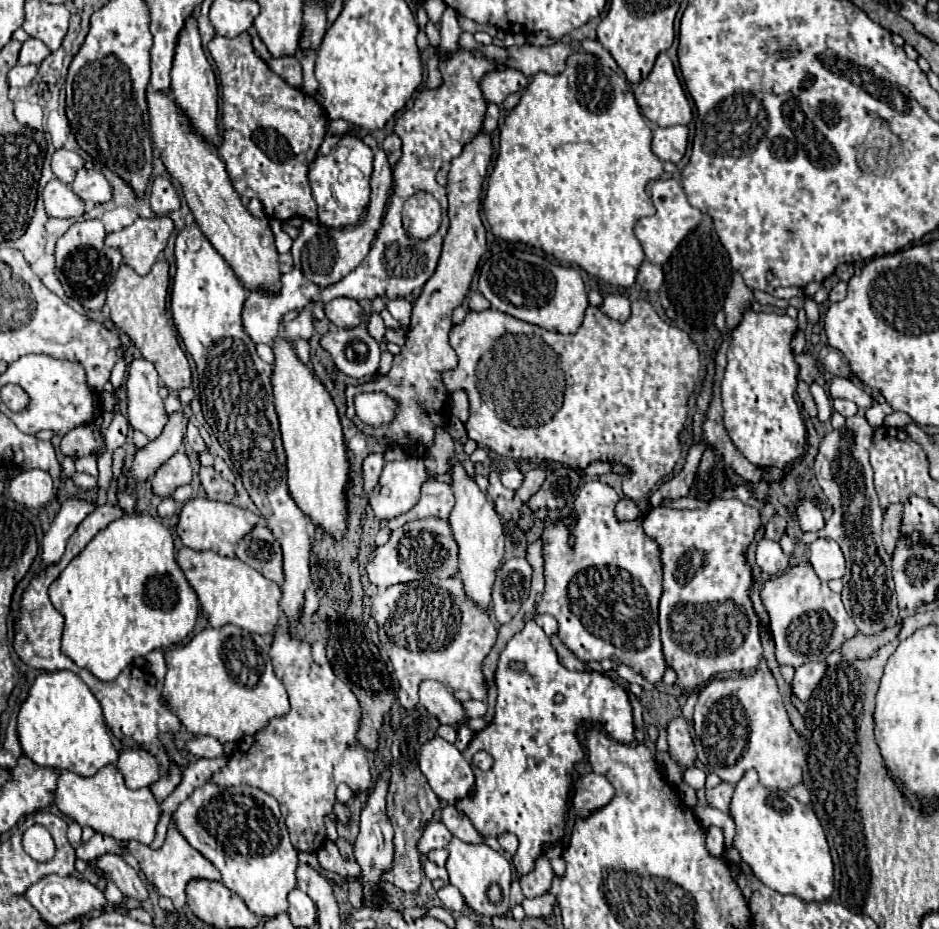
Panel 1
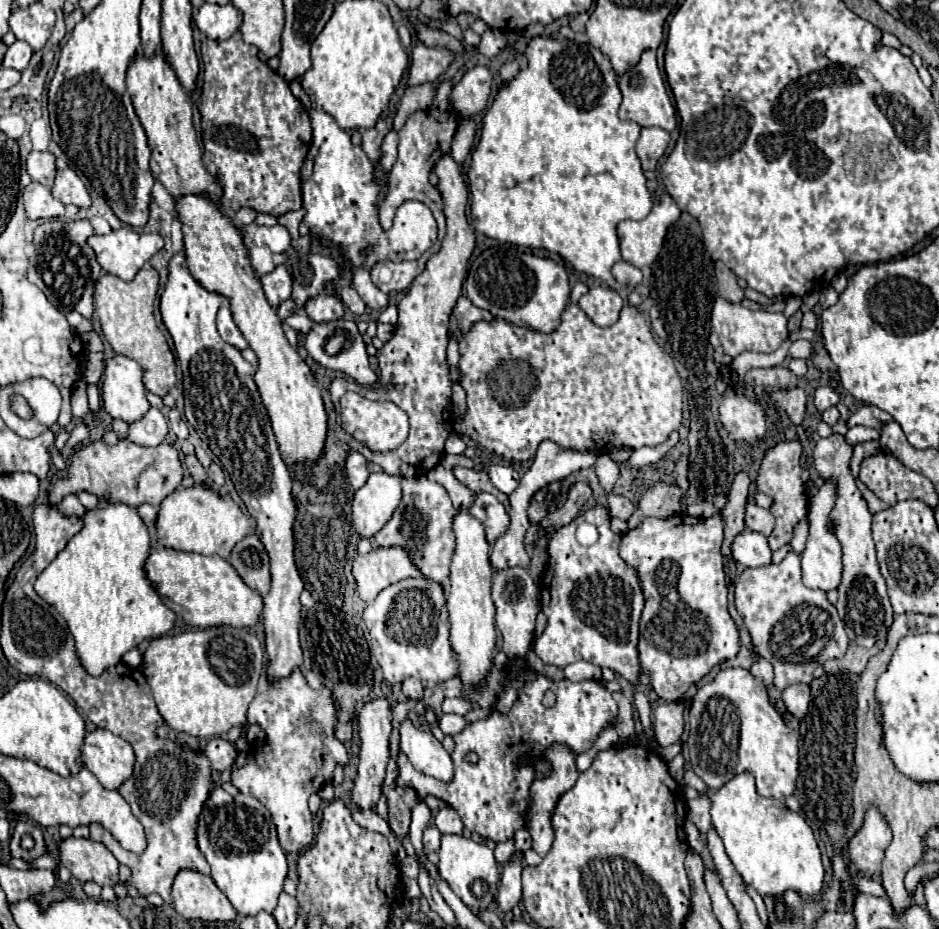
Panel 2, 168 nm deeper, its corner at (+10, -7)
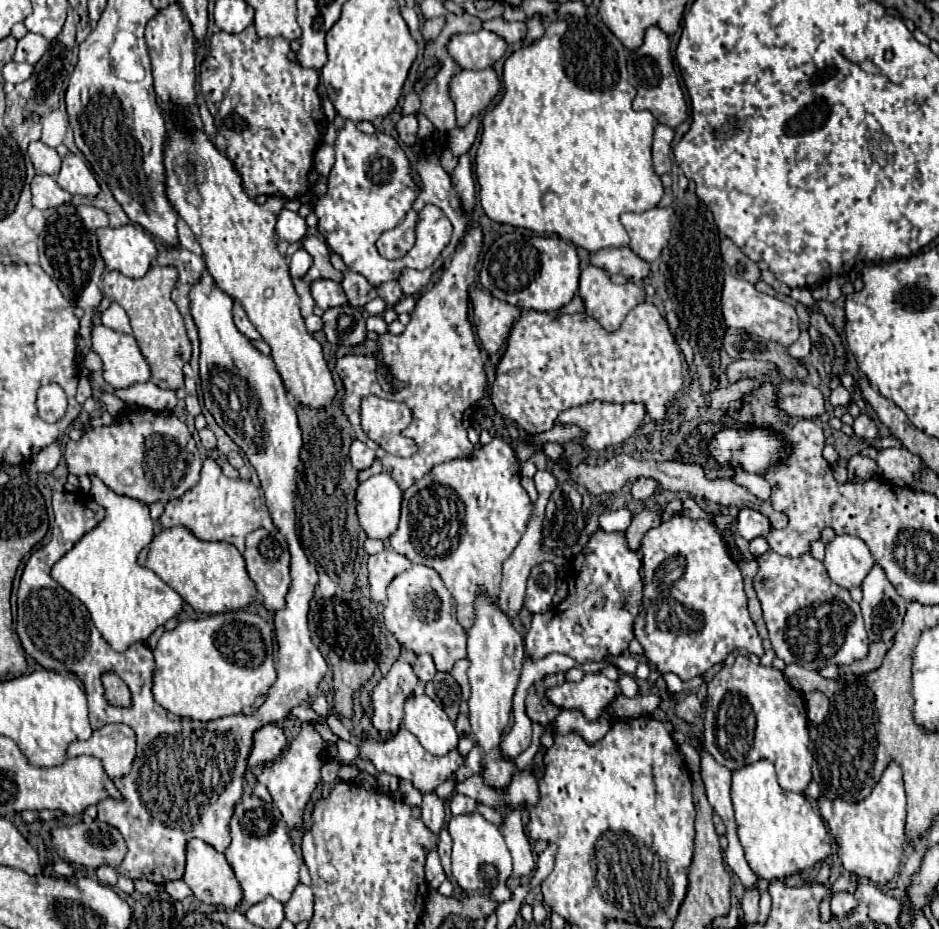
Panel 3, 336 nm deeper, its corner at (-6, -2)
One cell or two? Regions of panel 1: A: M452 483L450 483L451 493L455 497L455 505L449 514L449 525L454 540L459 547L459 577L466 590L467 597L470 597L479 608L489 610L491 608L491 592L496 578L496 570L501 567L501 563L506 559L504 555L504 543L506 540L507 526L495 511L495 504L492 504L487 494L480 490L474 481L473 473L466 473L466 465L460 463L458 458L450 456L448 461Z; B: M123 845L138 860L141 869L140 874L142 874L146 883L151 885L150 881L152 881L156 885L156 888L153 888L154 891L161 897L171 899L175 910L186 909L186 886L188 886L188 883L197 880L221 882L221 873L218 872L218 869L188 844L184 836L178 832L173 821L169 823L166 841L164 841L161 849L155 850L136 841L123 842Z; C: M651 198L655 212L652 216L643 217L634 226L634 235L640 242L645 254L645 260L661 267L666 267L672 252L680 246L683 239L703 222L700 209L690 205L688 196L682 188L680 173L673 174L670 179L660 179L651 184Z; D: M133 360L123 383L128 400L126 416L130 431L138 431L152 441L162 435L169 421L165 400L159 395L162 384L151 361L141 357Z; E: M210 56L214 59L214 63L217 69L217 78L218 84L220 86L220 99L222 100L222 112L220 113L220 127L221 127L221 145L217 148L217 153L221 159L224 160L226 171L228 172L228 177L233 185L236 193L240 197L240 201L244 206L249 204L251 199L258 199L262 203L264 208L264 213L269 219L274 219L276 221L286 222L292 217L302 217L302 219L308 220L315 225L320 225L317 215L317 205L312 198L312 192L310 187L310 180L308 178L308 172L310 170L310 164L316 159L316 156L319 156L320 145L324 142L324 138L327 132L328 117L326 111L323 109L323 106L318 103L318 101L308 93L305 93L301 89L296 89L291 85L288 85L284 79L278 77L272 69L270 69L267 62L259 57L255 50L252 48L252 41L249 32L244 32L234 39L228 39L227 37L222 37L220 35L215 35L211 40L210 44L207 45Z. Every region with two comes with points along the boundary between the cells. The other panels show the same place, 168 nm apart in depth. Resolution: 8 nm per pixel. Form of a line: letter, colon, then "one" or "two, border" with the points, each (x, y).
A: one
B: one
C: one
D: one
E: one

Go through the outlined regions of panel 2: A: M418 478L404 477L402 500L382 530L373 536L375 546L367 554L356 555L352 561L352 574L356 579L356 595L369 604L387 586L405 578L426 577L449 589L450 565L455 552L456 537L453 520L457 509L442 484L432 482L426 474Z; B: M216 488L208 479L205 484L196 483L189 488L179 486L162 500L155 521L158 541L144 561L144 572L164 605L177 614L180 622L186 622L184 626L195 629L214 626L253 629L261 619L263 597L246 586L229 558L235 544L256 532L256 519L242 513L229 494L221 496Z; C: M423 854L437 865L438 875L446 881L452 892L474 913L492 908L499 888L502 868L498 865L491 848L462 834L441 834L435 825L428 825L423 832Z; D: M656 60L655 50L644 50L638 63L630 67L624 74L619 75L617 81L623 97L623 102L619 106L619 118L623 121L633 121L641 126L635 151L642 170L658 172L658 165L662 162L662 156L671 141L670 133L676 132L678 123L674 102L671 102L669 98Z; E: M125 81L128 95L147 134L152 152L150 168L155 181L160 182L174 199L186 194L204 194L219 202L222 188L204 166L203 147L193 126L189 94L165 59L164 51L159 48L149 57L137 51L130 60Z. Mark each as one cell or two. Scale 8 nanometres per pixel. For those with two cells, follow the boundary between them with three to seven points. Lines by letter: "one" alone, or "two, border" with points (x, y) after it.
A: two, border (375, 546), (401, 547), (423, 576)
B: two, border (155, 545), (202, 553), (204, 555), (216, 553), (228, 561)
C: two, border (441, 834), (439, 850), (437, 852), (437, 864)
D: two, border (641, 127), (658, 126), (669, 133)
E: one

